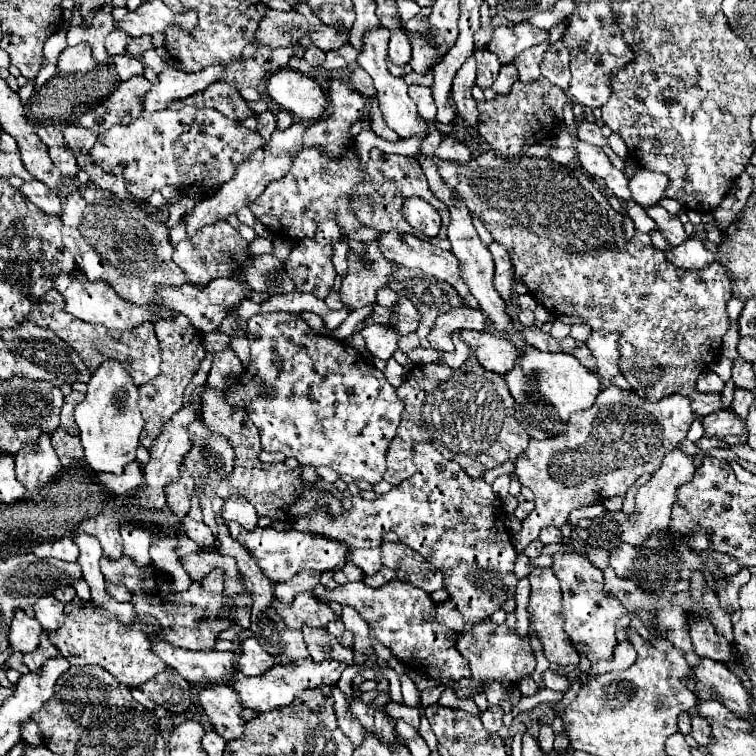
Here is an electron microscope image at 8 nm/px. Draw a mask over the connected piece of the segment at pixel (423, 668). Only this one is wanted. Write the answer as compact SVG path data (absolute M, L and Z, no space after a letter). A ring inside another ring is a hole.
M395 577L379 589L367 587L363 581L339 585L337 589L327 591L323 595L323 601L337 601L337 603L345 603L345 605L355 607L359 611L359 615L375 631L377 639L385 647L389 647L391 653L399 661L403 661L407 669L427 675L435 681L439 681L443 677L449 677L453 681L469 677L469 663L455 649L457 635L449 627L439 625L435 621L435 603L431 601L427 591Z

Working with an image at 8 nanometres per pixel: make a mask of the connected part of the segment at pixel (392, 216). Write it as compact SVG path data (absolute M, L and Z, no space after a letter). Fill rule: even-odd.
M377 148L370 152L370 160L367 163L367 177L361 185L355 187L353 191L353 211L359 217L361 223L367 223L369 227L377 231L387 231L387 229L397 229L397 231L413 231L407 221L401 215L401 205L409 197L421 197L427 203L436 203L435 209L441 215L442 225L437 236L430 237L428 241L441 248L451 251L451 244L447 238L447 223L449 215L447 208L429 191L427 179L419 167L419 163L413 157L403 157L403 155L387 155ZM446 227L446 229L445 229ZM446 236L446 237L445 237Z

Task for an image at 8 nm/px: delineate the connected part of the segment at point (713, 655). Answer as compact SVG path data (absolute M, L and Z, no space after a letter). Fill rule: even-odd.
M689 617L689 635L693 641L693 653L697 657L707 657L713 661L723 661L727 663L733 657L733 647L729 641L713 629L707 617Z

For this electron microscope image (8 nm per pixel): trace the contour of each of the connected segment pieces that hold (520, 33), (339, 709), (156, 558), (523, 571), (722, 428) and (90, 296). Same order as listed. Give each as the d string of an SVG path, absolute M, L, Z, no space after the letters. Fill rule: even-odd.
M525 21L525 23L513 25L513 27L497 27L487 45L487 51L495 53L497 59L501 61L501 65L507 65L521 51L525 51L537 43L545 43L545 41L549 41L549 31L543 31L535 25L531 25L529 21Z
M333 685L331 687L331 695L335 699L335 717L337 717L339 729L343 729L349 735L349 739L353 741L353 745L359 747L361 741L363 741L363 735L361 735L363 729L361 729L361 723L357 723L353 719L353 713L349 709L349 703L345 701L345 693L337 685Z
M155 535L153 545L149 549L151 561L157 569L167 571L173 577L173 591L185 591L189 587L189 575L185 575L185 569L181 567L179 555L175 551L177 547L177 537L169 535Z
M521 551L517 553L517 561L515 561L515 575L521 579L521 577L527 577L531 573L531 559Z
M731 410L718 411L703 417L705 435L723 439L729 435L741 436L745 432L745 424Z
M61 273L55 277L55 289L65 297L67 305L65 305L65 311L75 315L77 319L81 321L87 321L87 323L99 323L99 325L105 325L107 329L119 329L119 331L125 331L125 329L133 329L137 325L141 325L143 321L155 321L155 315L153 315L153 307L137 307L125 299L121 299L107 283L103 281L95 281L91 283L89 279L85 279L83 275L73 275L73 273Z

